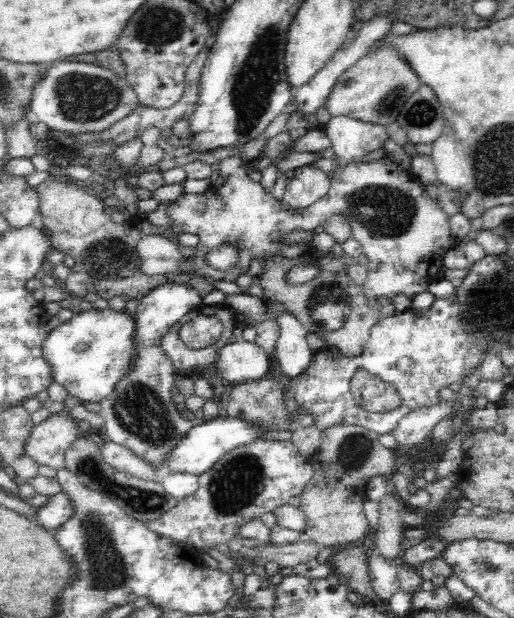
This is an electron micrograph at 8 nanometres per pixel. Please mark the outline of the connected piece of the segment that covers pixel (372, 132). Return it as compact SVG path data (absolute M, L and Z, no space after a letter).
M350 115L332 117L324 131L332 139L334 151L338 155L338 167L348 163L360 163L364 155L382 149L382 143L388 141L384 125L368 123Z

